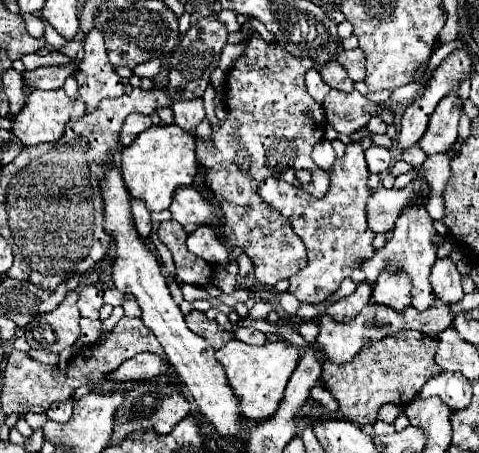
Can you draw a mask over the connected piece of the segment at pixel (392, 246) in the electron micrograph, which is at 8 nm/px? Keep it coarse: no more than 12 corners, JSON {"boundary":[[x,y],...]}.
{"boundary":[[415,197],[393,235],[361,261],[367,281],[381,269],[411,275],[411,303],[433,303],[429,271],[437,259],[437,231]]}

